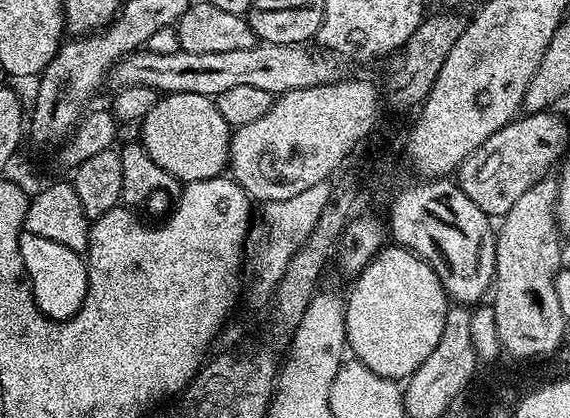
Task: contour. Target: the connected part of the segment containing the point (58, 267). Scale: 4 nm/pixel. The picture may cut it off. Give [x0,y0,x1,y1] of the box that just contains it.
[18,230,87,320]

